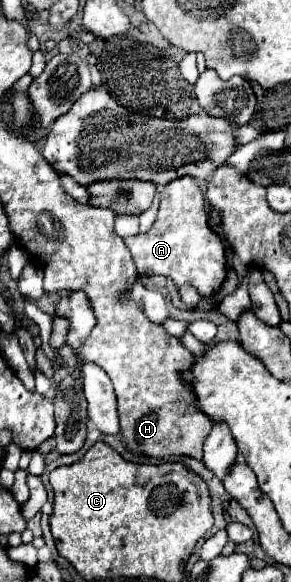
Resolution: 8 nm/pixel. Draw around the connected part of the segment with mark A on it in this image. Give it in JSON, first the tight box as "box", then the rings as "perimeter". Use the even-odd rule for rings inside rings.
{"box":[123,177,227,297],"perimeter":[[[191,177],[171,181],[161,191],[159,217],[145,235],[123,239],[133,255],[139,275],[165,275],[177,287],[193,285],[201,297],[211,297],[219,291],[227,277],[227,259],[221,237],[209,229],[205,213],[205,195],[201,185]]]}

